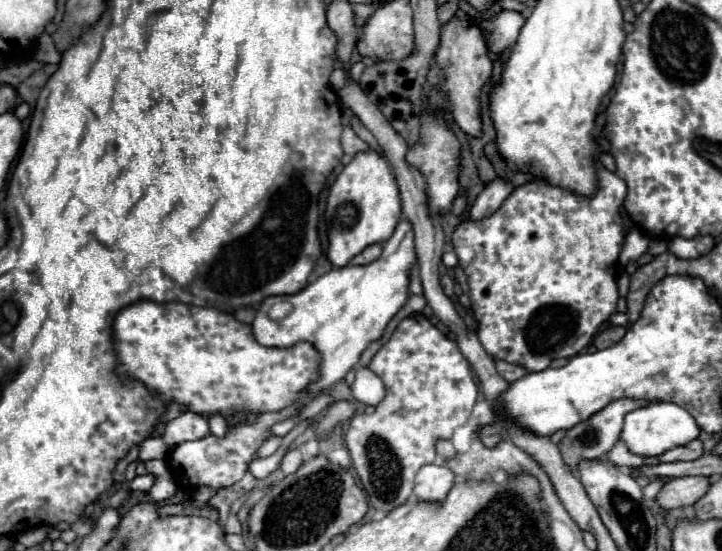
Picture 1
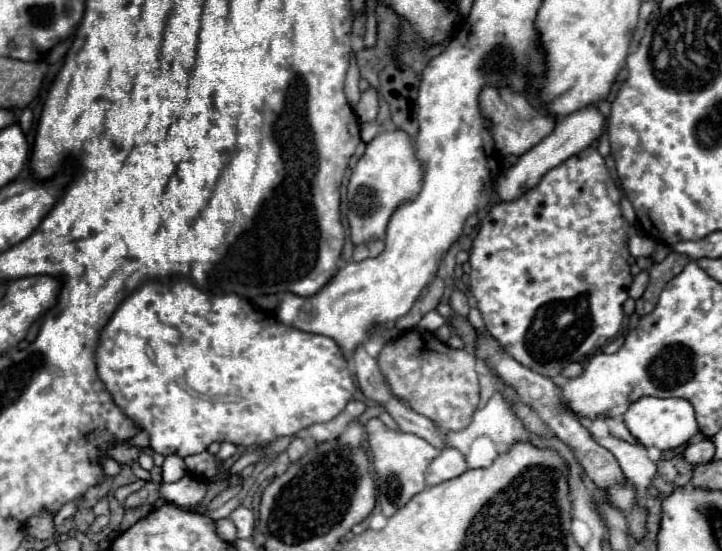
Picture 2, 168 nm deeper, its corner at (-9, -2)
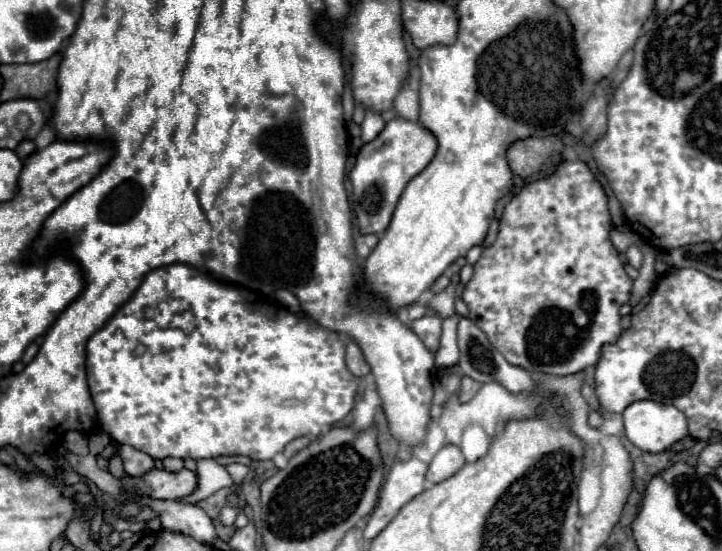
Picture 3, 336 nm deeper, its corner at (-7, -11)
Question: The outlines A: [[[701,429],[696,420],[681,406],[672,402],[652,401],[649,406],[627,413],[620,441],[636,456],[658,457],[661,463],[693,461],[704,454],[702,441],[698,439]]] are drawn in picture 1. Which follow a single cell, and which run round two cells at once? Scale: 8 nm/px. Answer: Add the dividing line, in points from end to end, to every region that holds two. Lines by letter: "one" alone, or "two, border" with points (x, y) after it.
A: two, border (697, 439), (692, 439), (683, 445), (671, 447), (658, 457)

